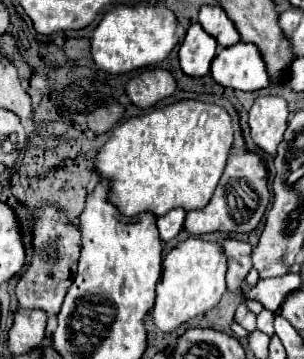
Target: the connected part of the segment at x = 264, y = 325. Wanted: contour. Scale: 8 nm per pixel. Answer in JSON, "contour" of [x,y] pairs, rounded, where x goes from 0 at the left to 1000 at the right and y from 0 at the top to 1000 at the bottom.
{"contour":[[[862,861],[862,872],[849,877],[849,916],[862,922],[862,928],[875,928],[875,933],[901,933],[901,911],[895,911],[895,889],[901,889],[901,872],[888,872],[888,866],[875,866],[875,861]]]}

